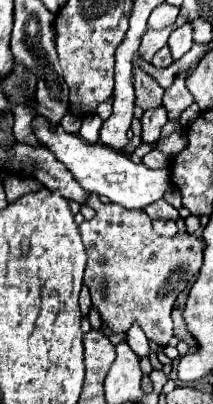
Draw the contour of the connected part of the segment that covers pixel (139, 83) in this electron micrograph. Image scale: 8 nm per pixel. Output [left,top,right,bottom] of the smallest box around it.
[134,67,164,109]

